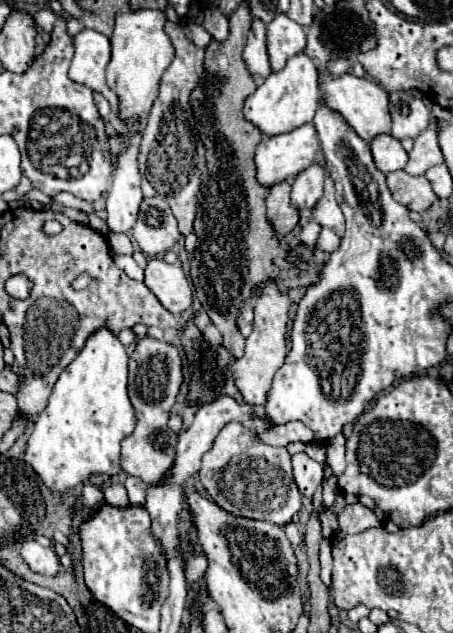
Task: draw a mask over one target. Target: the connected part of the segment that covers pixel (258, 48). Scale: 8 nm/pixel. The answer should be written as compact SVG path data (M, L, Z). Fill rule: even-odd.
M260 20L252 22L242 58L254 78L258 76L266 78L272 74L272 68L268 64L268 54L266 54L266 24L264 22Z

